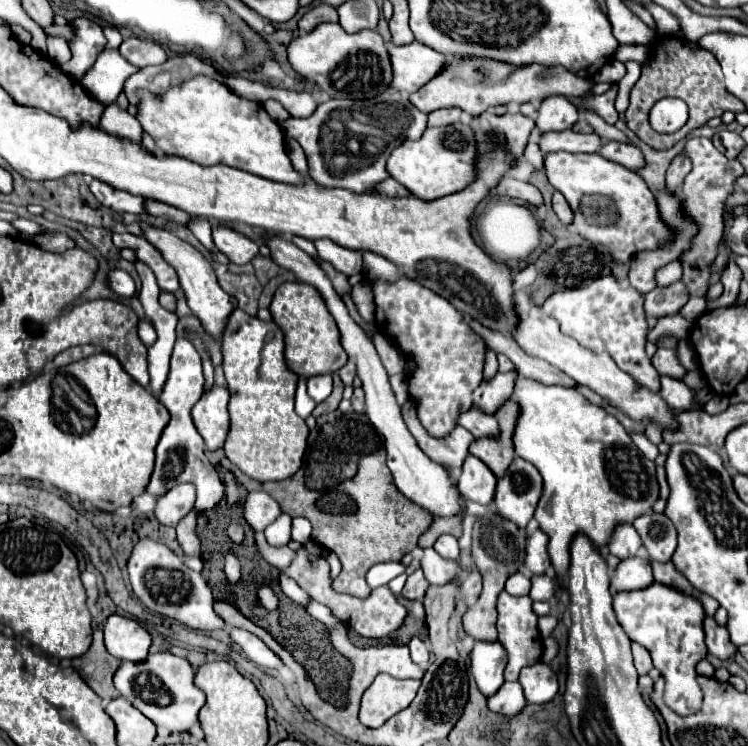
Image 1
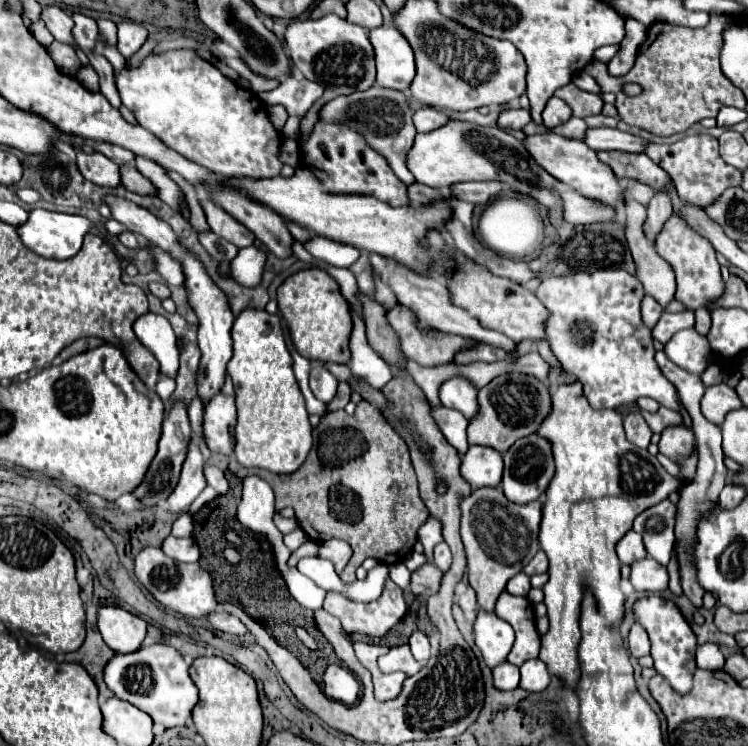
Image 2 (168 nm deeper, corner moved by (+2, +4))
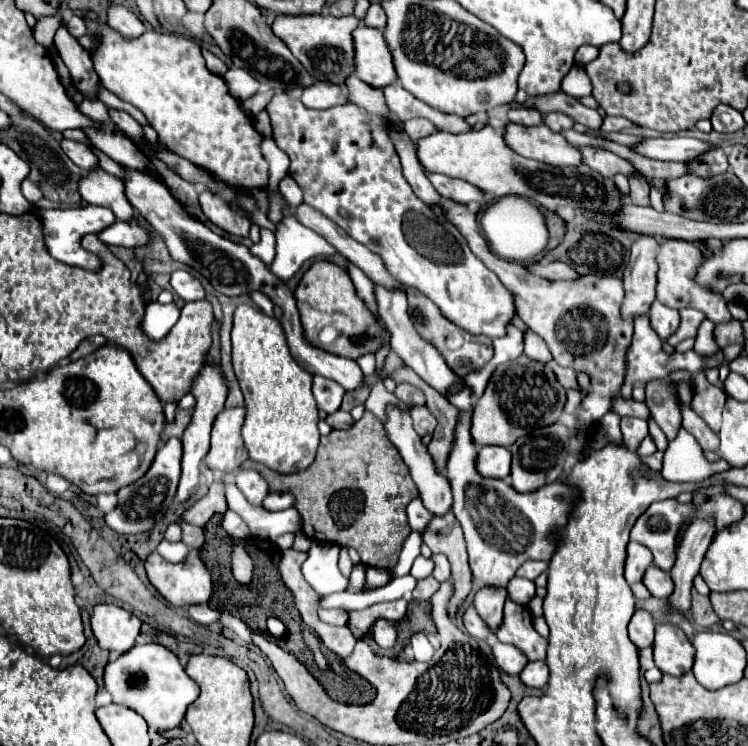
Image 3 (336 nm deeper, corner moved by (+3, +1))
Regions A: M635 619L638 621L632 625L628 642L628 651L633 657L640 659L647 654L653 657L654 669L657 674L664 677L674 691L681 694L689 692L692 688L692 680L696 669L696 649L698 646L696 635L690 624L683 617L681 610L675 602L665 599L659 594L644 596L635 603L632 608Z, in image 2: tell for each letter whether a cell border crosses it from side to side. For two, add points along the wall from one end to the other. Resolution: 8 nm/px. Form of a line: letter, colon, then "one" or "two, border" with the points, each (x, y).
A: two, border (638, 621), (647, 632), (650, 653)

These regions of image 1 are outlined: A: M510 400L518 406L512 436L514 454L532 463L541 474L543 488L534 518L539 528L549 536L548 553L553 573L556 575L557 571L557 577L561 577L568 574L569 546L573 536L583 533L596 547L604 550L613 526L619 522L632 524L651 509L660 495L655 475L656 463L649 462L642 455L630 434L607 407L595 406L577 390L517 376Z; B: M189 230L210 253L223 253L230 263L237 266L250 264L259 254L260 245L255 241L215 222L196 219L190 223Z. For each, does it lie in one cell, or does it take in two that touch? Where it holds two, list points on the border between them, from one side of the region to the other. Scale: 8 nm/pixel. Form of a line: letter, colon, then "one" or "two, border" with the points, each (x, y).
A: one
B: two, border (212, 223), (211, 236), (218, 252)

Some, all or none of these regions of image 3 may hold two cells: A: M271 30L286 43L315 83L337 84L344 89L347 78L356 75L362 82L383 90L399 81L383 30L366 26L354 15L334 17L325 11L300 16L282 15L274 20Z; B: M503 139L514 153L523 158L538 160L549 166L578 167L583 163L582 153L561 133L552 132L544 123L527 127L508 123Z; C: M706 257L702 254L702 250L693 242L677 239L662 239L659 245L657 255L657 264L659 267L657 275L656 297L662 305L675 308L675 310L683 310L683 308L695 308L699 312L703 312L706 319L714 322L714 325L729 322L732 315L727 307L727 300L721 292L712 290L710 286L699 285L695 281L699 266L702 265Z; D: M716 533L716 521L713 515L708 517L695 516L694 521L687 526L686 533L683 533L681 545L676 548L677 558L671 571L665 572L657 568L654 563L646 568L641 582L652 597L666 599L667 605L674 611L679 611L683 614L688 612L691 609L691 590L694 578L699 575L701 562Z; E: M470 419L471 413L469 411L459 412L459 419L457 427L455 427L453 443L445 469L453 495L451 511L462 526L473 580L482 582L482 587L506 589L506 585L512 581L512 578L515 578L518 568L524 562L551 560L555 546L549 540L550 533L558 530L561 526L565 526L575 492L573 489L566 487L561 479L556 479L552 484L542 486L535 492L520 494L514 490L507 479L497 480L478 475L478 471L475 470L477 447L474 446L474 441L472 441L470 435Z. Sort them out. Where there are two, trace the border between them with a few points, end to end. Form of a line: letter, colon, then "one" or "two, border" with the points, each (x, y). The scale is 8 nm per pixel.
A: two, border (360, 22), (352, 33), (355, 74)
B: one
C: one
D: two, border (669, 572), (673, 582), (673, 589), (666, 600)
E: one

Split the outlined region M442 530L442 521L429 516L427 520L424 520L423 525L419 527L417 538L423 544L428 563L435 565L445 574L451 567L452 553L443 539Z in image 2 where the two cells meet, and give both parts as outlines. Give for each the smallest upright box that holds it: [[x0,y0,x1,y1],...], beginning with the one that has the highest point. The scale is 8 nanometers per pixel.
[[417,516,444,564],[432,540,452,574]]

